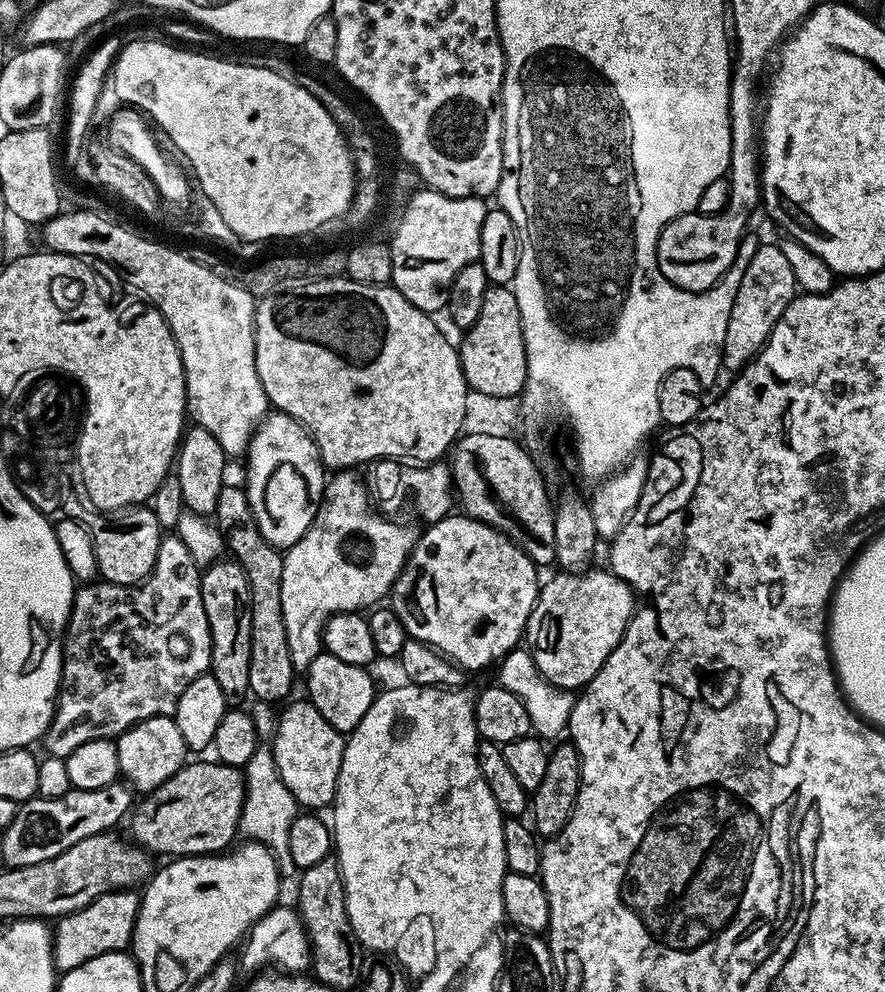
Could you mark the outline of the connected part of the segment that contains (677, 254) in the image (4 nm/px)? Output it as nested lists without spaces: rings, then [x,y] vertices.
[[[740,176],[731,181],[728,205],[721,212],[701,214],[688,212],[674,218],[660,231],[656,243],[656,261],[660,272],[672,284],[686,292],[707,292],[729,275],[732,263],[740,252],[740,239],[748,224],[748,215],[761,203],[762,197],[757,181]]]

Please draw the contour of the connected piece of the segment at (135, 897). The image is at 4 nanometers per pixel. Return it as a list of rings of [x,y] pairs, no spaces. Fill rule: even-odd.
[[[119,888],[116,892],[107,892],[94,898],[94,902],[90,902],[85,908],[59,917],[55,921],[52,933],[52,961],[56,964],[57,973],[63,974],[74,970],[78,966],[82,966],[82,962],[90,962],[90,958],[98,958],[107,952],[125,951],[132,942],[132,931],[138,918],[140,898],[141,893],[139,891]]]

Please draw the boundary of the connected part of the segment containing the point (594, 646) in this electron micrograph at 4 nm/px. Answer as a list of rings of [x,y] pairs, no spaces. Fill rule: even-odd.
[[[563,570],[557,571],[557,576],[552,576],[547,581],[546,579],[541,583],[540,591],[536,593],[536,604],[532,607],[532,613],[528,619],[528,626],[526,629],[526,644],[528,640],[527,651],[530,653],[533,662],[538,666],[540,673],[552,685],[561,690],[580,690],[583,689],[594,678],[594,674],[598,674],[598,670],[602,670],[602,666],[606,662],[606,658],[615,650],[619,644],[620,639],[624,636],[626,626],[631,624],[634,619],[634,608],[632,612],[632,599],[634,593],[632,587],[626,583],[625,580],[619,580],[617,576],[610,570],[603,570],[604,572],[592,572],[593,570],[585,570],[582,572],[566,572]]]

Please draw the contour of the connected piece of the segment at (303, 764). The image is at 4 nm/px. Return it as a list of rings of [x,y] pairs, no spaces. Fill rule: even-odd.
[[[307,698],[293,699],[283,705],[276,724],[272,748],[282,782],[304,810],[327,809],[336,799],[338,770],[342,766],[345,733],[339,732]]]

